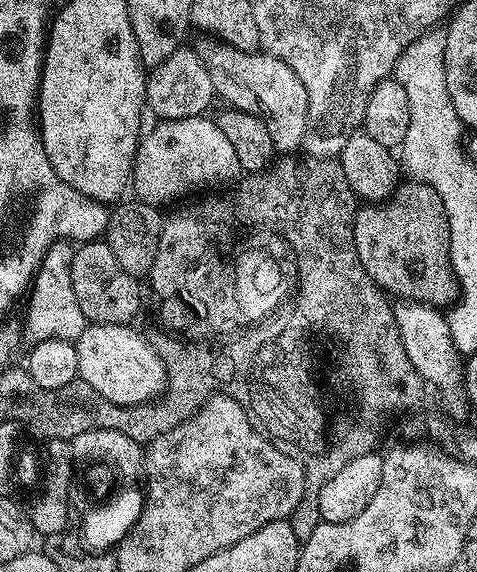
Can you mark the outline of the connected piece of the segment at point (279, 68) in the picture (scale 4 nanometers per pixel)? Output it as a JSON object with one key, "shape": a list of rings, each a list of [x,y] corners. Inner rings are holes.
{"shape":[[[205,41],[199,47],[201,59],[205,62],[205,68],[211,73],[213,94],[221,99],[234,111],[246,111],[257,115],[267,125],[267,133],[271,133],[271,141],[278,152],[293,151],[300,148],[305,141],[305,135],[309,131],[309,102],[307,101],[307,89],[303,87],[303,81],[283,61],[279,61],[273,55],[258,53],[257,51],[239,51],[233,47],[215,41]]]}

